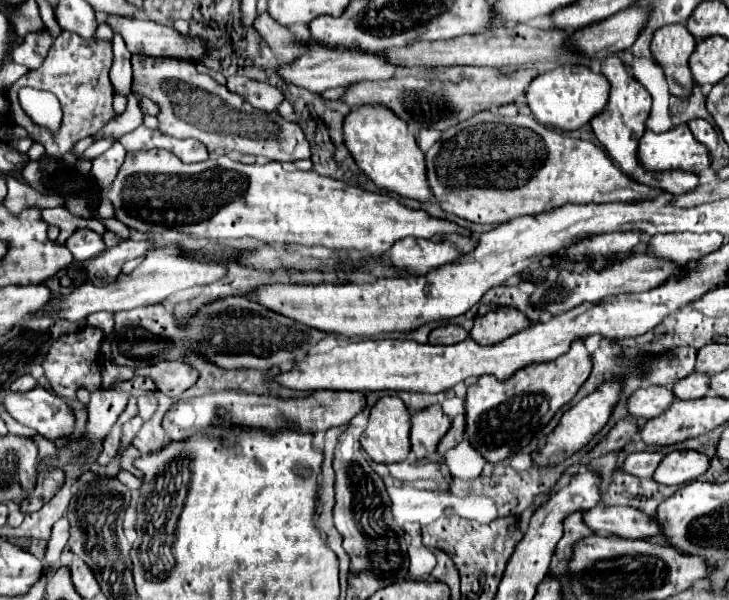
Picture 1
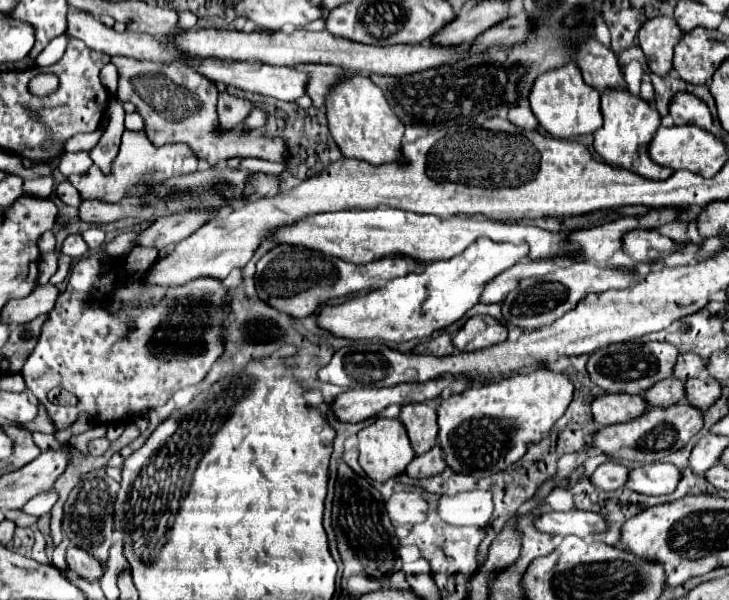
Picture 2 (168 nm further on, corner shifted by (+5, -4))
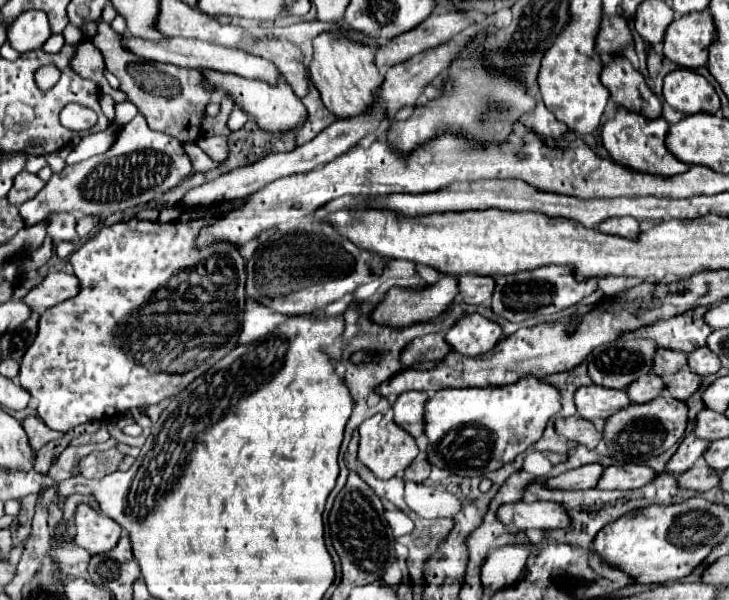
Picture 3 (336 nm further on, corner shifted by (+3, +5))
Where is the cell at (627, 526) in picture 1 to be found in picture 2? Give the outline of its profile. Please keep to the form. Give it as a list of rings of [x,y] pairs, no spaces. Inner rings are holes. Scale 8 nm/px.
[[[569,510],[569,512],[547,512],[535,520],[535,526],[551,536],[579,536],[585,538],[589,534],[601,534],[607,530],[605,518],[595,512],[585,510]]]

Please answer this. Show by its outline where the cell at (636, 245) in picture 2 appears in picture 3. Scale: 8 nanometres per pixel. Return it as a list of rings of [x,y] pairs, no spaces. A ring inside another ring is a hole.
[[[611,217],[609,221],[603,221],[599,229],[601,233],[611,233],[611,235],[633,239],[639,235],[639,221],[633,217]]]

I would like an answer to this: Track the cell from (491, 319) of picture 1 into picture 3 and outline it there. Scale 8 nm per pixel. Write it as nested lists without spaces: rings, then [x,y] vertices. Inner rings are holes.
[[[479,313],[465,315],[457,321],[457,325],[453,325],[453,329],[449,329],[449,333],[445,333],[445,341],[453,347],[453,351],[465,357],[477,357],[491,351],[499,339],[501,327]]]

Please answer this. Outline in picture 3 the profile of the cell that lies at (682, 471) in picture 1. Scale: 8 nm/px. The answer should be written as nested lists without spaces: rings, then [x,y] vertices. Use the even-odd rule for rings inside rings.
[[[611,465],[601,473],[601,481],[597,481],[597,489],[615,491],[615,489],[637,489],[653,481],[655,471],[645,465]]]

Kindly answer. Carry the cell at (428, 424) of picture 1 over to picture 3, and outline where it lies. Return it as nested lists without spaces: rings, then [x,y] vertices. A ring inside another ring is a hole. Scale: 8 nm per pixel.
[[[407,391],[393,403],[393,421],[405,429],[415,439],[423,435],[423,413],[425,413],[427,393]]]

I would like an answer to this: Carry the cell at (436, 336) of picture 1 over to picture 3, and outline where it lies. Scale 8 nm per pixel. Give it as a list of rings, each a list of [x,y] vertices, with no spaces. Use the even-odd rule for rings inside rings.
[[[431,333],[425,337],[419,337],[415,341],[411,341],[403,353],[401,353],[401,363],[405,367],[409,367],[411,363],[417,361],[441,361],[441,357],[445,357],[451,351],[451,347],[445,343],[441,333]]]

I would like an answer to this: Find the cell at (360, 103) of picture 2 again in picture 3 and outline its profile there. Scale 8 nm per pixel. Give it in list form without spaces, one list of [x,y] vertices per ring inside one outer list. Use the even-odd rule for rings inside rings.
[[[333,29],[333,33],[319,33],[313,39],[313,59],[309,63],[311,81],[319,89],[325,107],[339,119],[363,113],[373,103],[375,91],[383,83],[383,75],[377,71],[373,57],[375,49],[371,45],[353,41],[341,35],[339,29]]]

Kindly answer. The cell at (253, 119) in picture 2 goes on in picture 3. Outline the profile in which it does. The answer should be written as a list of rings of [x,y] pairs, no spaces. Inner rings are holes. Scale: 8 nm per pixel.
[[[233,109],[231,111],[231,115],[229,115],[229,119],[227,119],[227,127],[229,127],[229,131],[237,131],[237,129],[241,129],[243,125],[245,125],[245,121],[247,121],[247,115],[241,111],[241,109]]]

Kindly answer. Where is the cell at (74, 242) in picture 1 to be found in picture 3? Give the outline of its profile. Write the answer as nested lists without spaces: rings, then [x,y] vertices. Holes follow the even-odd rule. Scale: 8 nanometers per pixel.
[[[53,213],[47,217],[47,235],[53,243],[73,241],[75,239],[75,221],[61,213]]]

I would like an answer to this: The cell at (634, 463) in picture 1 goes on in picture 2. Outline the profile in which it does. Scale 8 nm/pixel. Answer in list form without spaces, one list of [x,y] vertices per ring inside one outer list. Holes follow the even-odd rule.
[[[607,462],[607,464],[601,464],[593,472],[593,476],[589,476],[589,480],[603,490],[617,490],[617,488],[625,486],[627,474],[629,474],[627,466],[617,464],[617,462]]]

